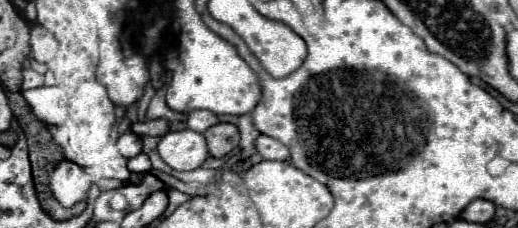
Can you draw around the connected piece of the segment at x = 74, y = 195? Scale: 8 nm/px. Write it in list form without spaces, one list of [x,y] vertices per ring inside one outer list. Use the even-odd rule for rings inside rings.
[[[63,159],[57,165],[57,169],[53,171],[49,185],[51,185],[55,199],[63,207],[73,207],[75,203],[79,203],[87,197],[87,191],[91,187],[91,179],[81,165],[73,163],[69,159]]]

